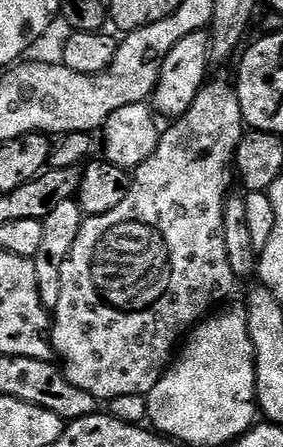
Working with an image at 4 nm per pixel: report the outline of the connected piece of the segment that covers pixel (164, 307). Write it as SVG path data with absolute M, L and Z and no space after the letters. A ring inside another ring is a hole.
M208 79L197 98L193 98L193 106L189 106L187 113L178 117L172 124L175 125L168 132L166 129L160 135L155 153L141 167L134 169L131 189L129 194L125 194L125 202L109 210L109 214L87 216L81 226L81 234L77 234L77 242L73 242L73 250L69 250L69 258L65 258L65 266L61 266L61 298L57 298L57 306L53 310L53 323L49 329L51 347L54 355L63 359L61 371L67 380L73 382L73 386L79 387L80 390L85 390L85 394L93 394L99 402L119 400L122 396L146 397L147 393L153 390L153 386L157 386L157 382L172 363L177 345L184 339L185 333L200 323L214 309L211 307L221 303L234 290L235 284L237 285L233 270L229 270L229 254L225 254L223 237L223 201L229 195L227 187L230 186L231 180L233 184L235 151L245 135L236 85L232 81L230 84L227 80Z

